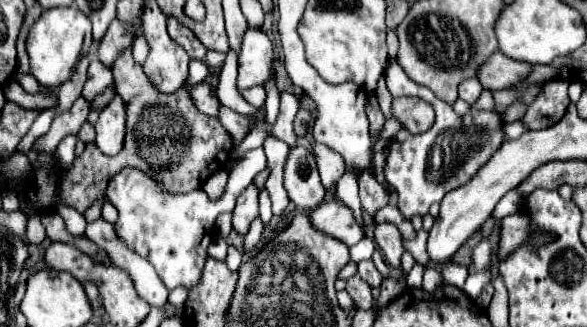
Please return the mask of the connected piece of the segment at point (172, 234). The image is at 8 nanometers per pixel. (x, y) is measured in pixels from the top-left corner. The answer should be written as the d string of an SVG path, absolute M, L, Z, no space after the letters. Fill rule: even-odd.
M263 146L249 150L235 164L229 174L227 188L219 200L207 198L199 188L187 194L165 194L165 190L147 174L135 168L125 168L115 174L107 186L107 200L117 208L119 218L115 222L115 234L125 242L129 250L149 260L155 266L161 282L173 290L175 286L185 286L187 290L195 288L201 280L201 272L207 260L207 248L213 242L215 220L221 212L231 212L237 196L251 184L255 174L265 170L267 156Z

